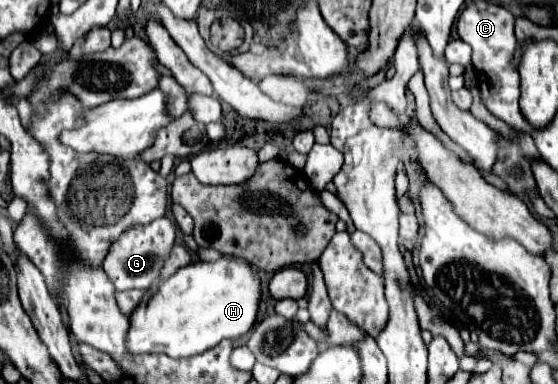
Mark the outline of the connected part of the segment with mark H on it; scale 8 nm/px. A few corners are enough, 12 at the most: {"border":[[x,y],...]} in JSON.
{"border":[[193,261],[147,293],[129,353],[201,355],[251,331],[261,277]]}

